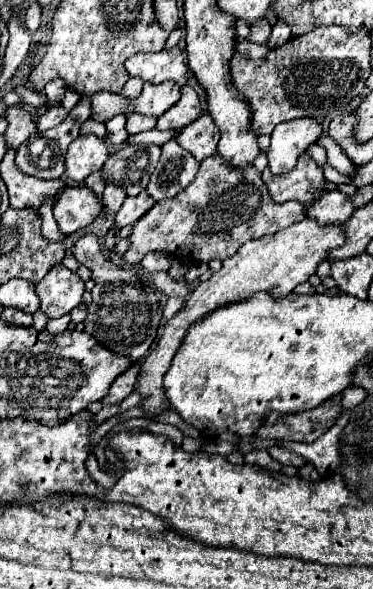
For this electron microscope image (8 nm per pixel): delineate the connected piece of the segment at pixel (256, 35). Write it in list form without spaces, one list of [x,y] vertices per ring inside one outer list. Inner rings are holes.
[[[260,19],[258,23],[254,23],[254,25],[250,27],[250,35],[248,35],[248,39],[254,41],[254,43],[268,43],[270,33],[272,33],[272,25],[270,25],[268,21]]]

